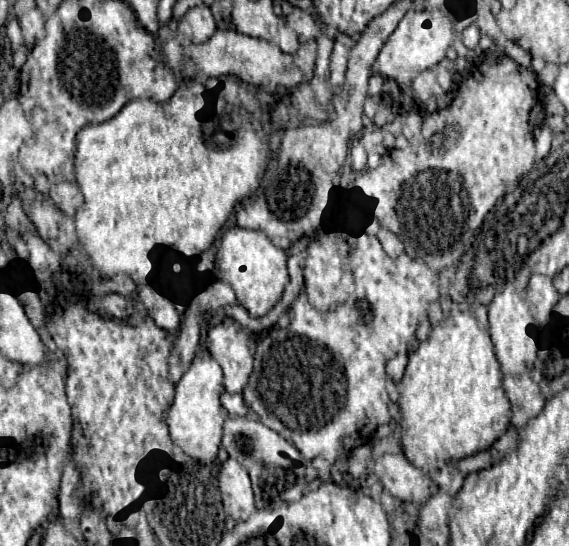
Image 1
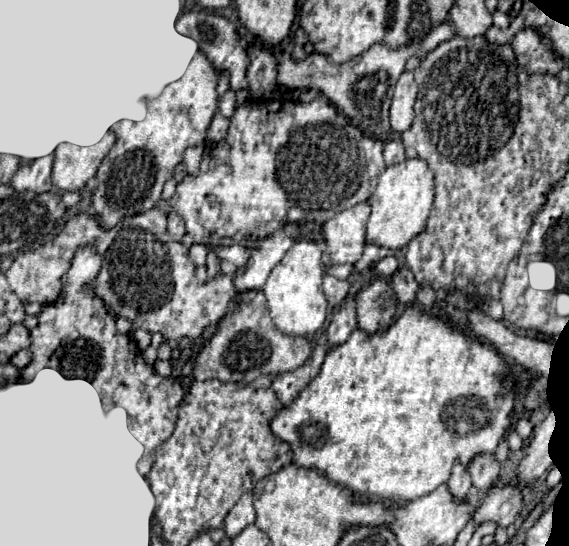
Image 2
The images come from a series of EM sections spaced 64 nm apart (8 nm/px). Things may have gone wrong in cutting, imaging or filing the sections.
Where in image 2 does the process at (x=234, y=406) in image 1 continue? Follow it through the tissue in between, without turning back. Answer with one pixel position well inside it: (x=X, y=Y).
(x=394, y=150)

